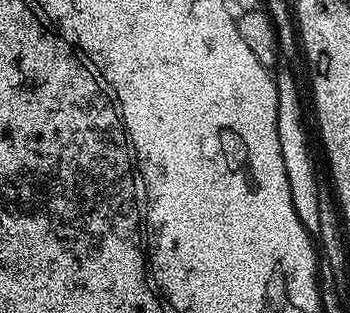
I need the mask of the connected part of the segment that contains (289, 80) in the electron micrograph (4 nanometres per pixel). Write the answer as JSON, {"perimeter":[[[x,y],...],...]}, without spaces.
{"perimeter":[[[278,37],[280,44],[279,60],[274,77],[276,79],[276,99],[279,102],[278,112],[278,144],[281,145],[283,164],[286,169],[286,180],[290,183],[290,196],[294,212],[302,226],[311,234],[319,233],[321,228],[320,190],[316,182],[316,162],[312,159],[312,150],[308,147],[308,134],[304,131],[304,106],[300,103],[300,90],[296,87],[296,78],[290,68],[292,64],[292,48],[294,38]]]}

